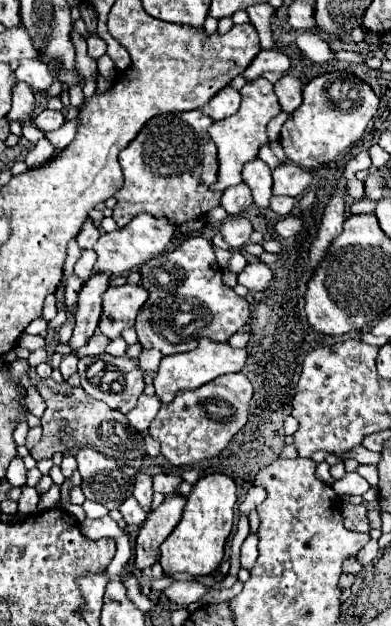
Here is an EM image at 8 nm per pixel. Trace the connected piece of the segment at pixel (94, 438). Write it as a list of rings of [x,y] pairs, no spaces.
[[[50,378],[38,382],[38,392],[46,402],[46,412],[42,414],[42,428],[44,434],[40,442],[30,450],[34,460],[52,458],[52,454],[62,452],[68,454],[70,450],[78,450],[82,446],[92,446],[100,454],[114,458],[118,464],[126,464],[140,470],[144,458],[144,438],[138,430],[134,430],[126,416],[118,410],[112,410],[100,400],[90,398],[84,394],[82,388],[72,388],[68,382],[52,382]]]

